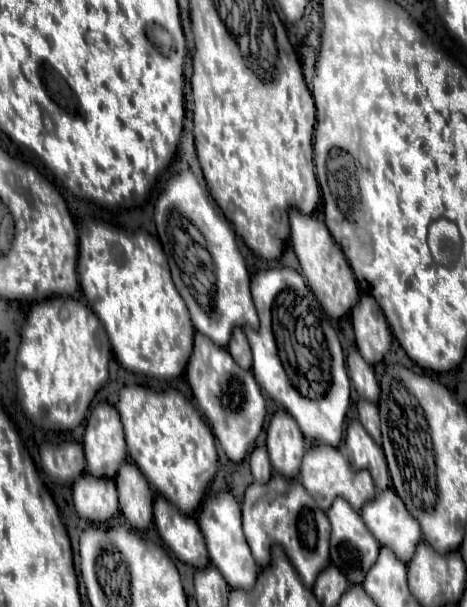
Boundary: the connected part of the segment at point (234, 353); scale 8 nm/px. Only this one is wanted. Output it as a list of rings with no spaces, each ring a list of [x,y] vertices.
[[[236,328],[232,332],[232,340],[228,344],[228,352],[230,356],[236,360],[236,364],[244,370],[250,370],[252,368],[252,352],[248,348],[248,340],[244,336],[244,332],[240,328]]]

